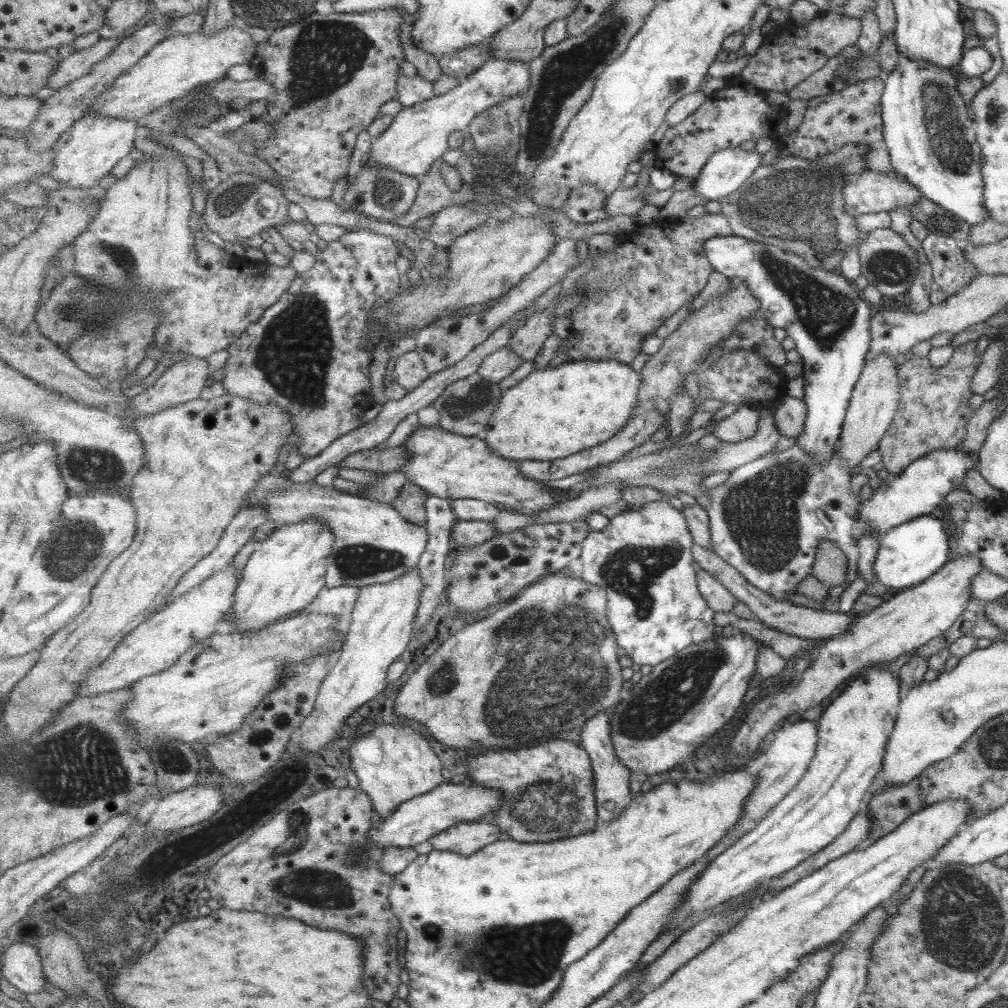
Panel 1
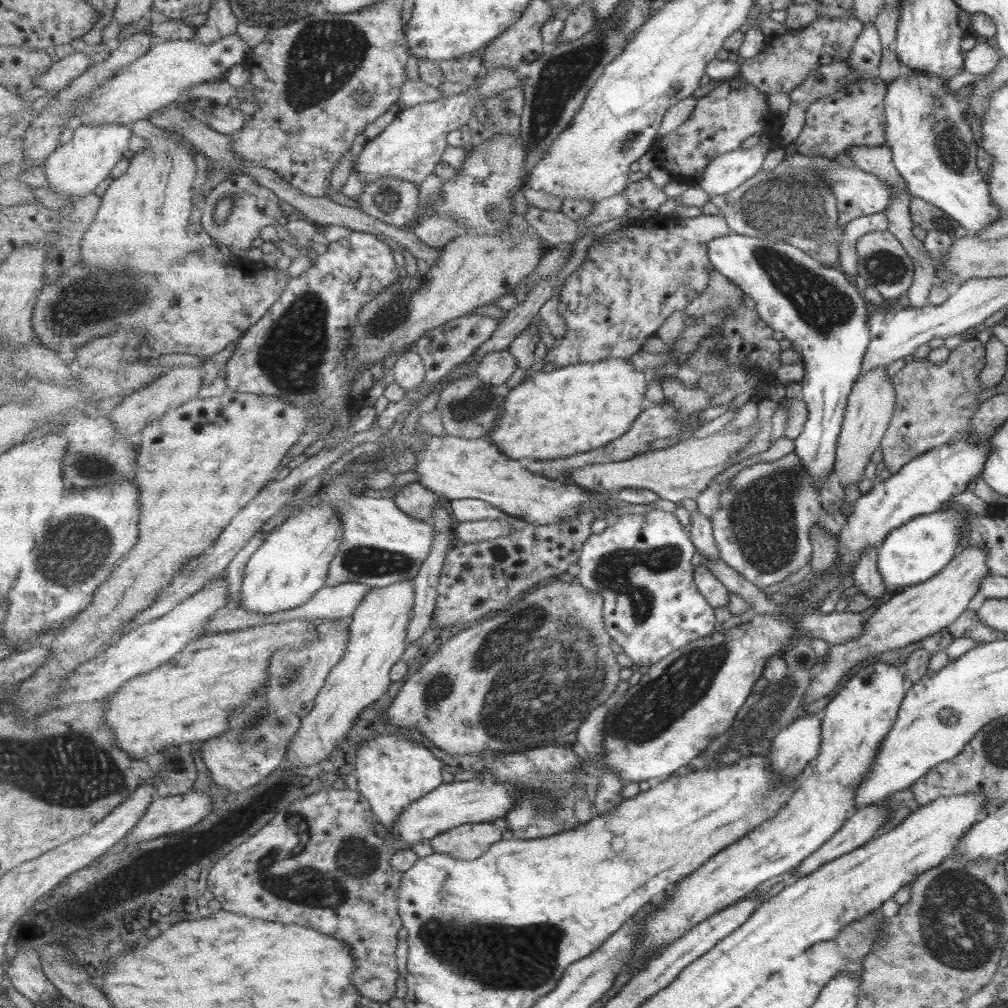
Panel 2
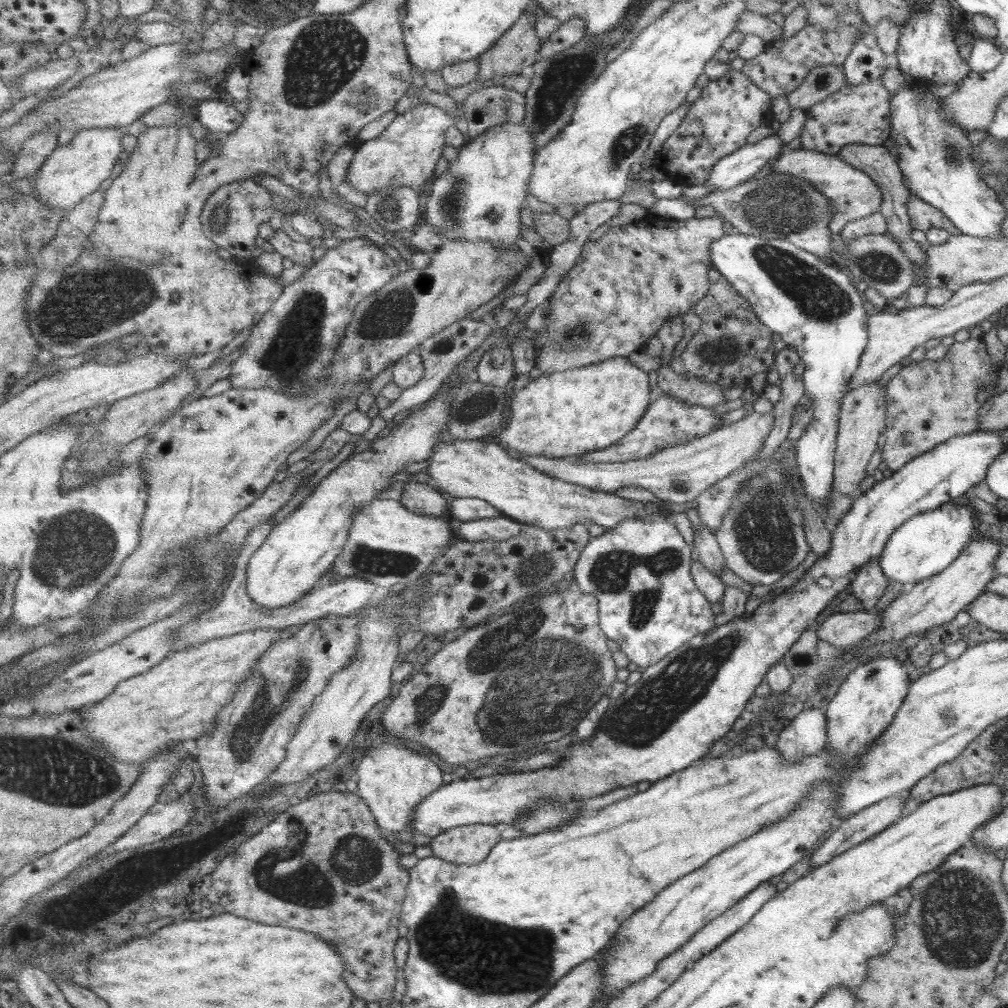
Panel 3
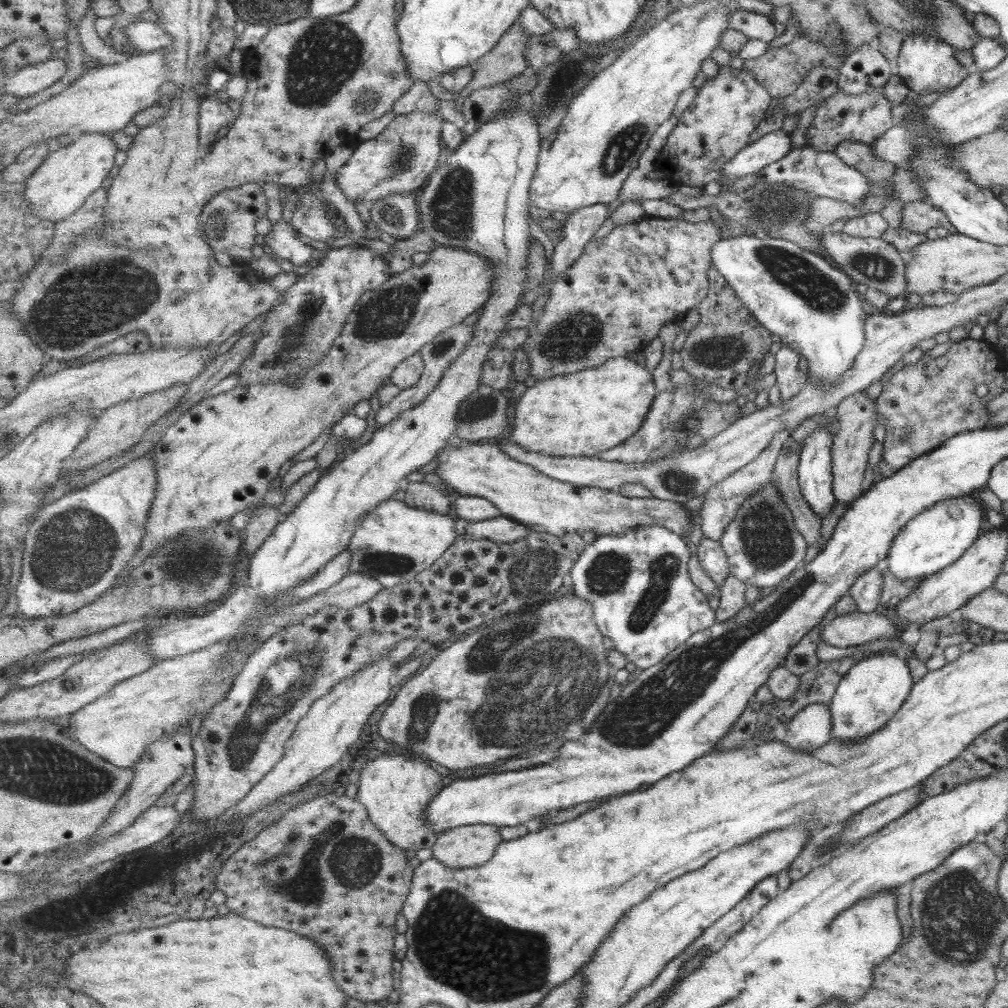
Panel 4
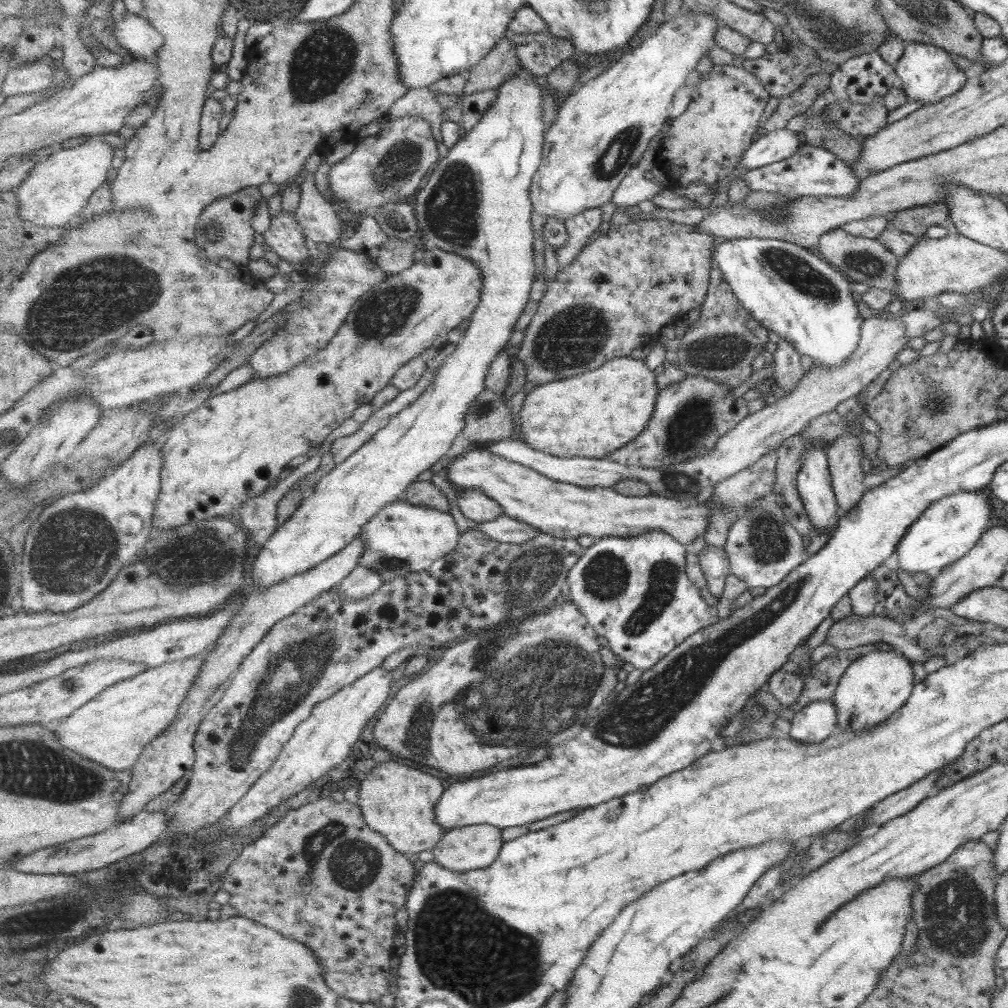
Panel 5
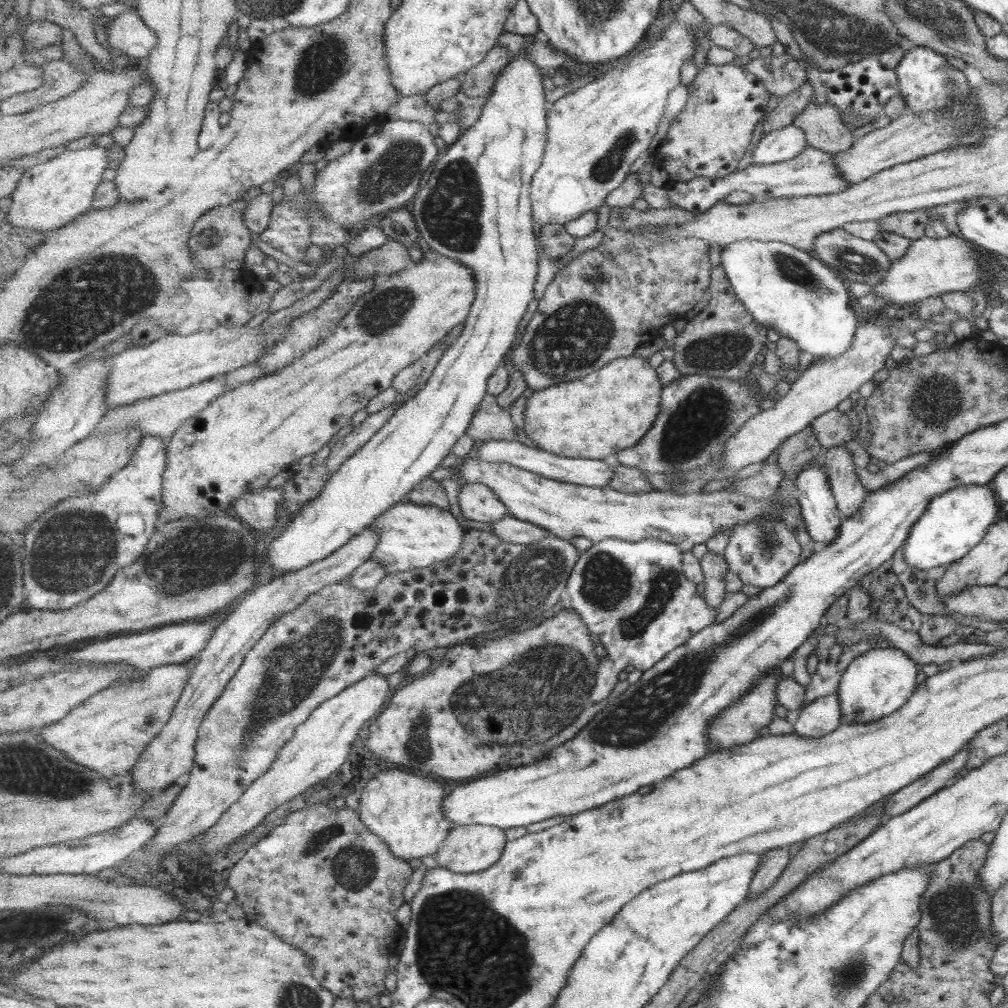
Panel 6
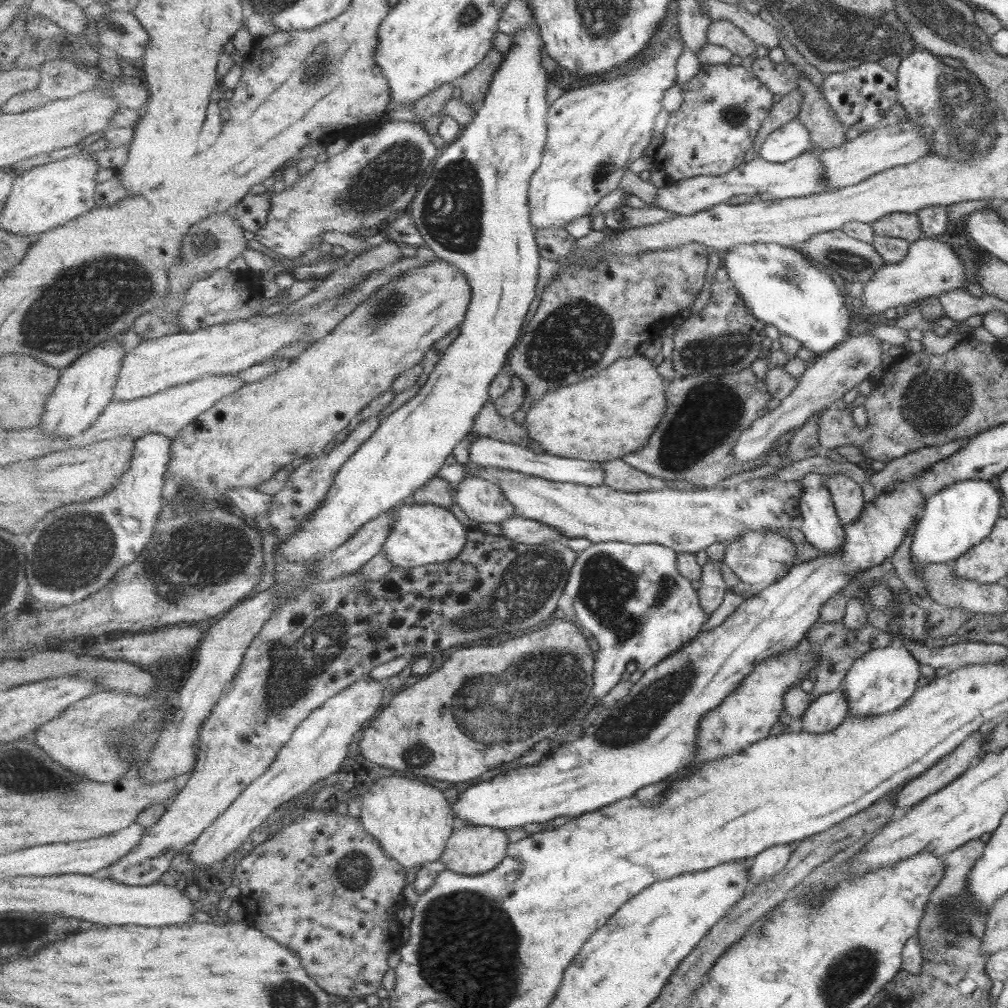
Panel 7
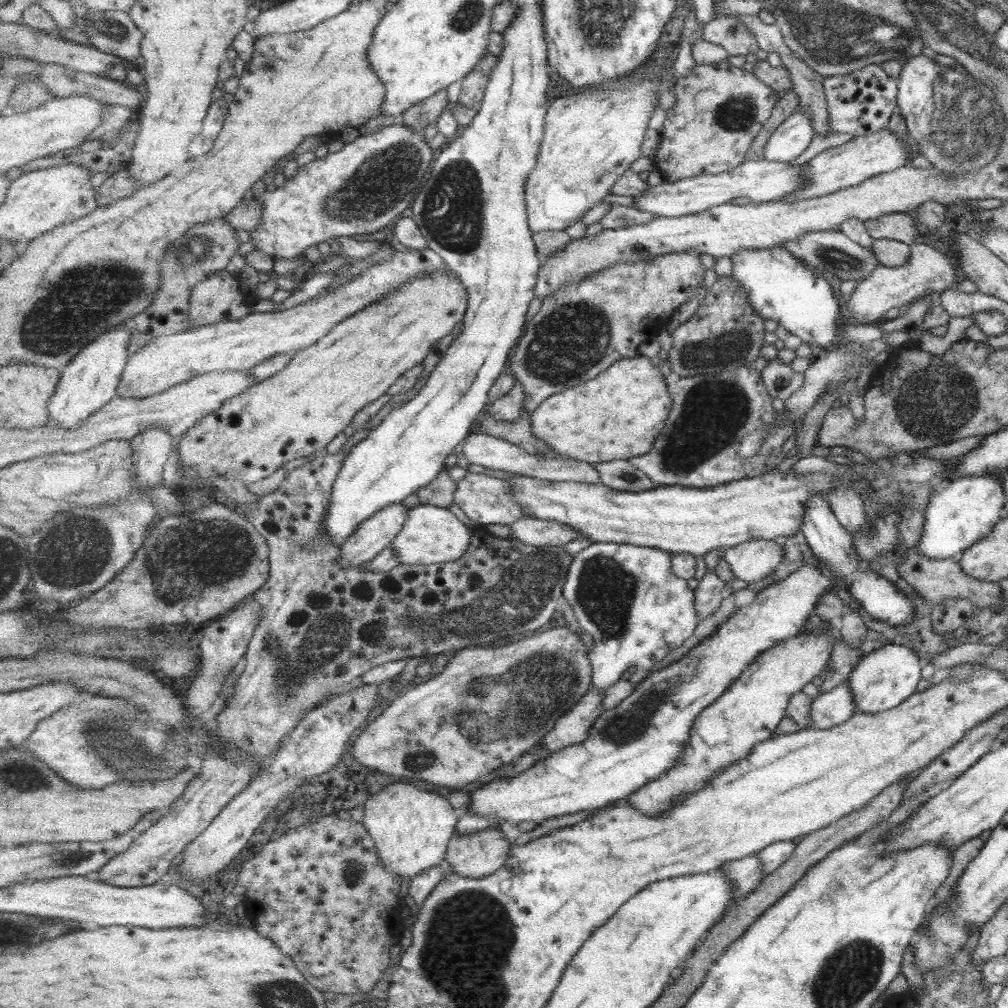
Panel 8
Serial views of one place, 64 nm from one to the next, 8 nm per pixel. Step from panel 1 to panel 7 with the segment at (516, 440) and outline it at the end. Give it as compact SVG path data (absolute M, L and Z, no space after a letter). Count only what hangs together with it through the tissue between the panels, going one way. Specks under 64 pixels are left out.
M636 355L632 358L620 359L606 372L590 380L584 380L582 384L570 384L570 386L558 388L541 400L532 402L525 424L533 439L538 440L538 443L541 443L549 453L604 464L623 459L630 452L644 448L648 440L653 438L658 427L662 426L662 419L669 409L667 388L668 382L661 376L659 368L650 358Z

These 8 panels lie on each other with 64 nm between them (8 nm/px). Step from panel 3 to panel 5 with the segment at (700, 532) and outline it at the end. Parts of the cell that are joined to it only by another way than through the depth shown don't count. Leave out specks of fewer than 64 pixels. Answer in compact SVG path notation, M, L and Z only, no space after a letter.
M707 544L698 556L702 572L708 580L706 587L712 595L720 598L722 591L724 591L726 577L731 573L724 549Z

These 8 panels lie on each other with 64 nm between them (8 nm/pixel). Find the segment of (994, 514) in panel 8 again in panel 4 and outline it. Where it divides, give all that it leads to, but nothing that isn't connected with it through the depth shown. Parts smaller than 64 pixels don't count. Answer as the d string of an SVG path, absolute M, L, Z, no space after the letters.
M970 494L941 500L930 506L930 509L918 513L898 531L898 535L890 543L887 556L887 569L890 570L890 574L907 582L912 578L925 578L949 567L984 531L987 526L984 509L985 506L975 494Z

